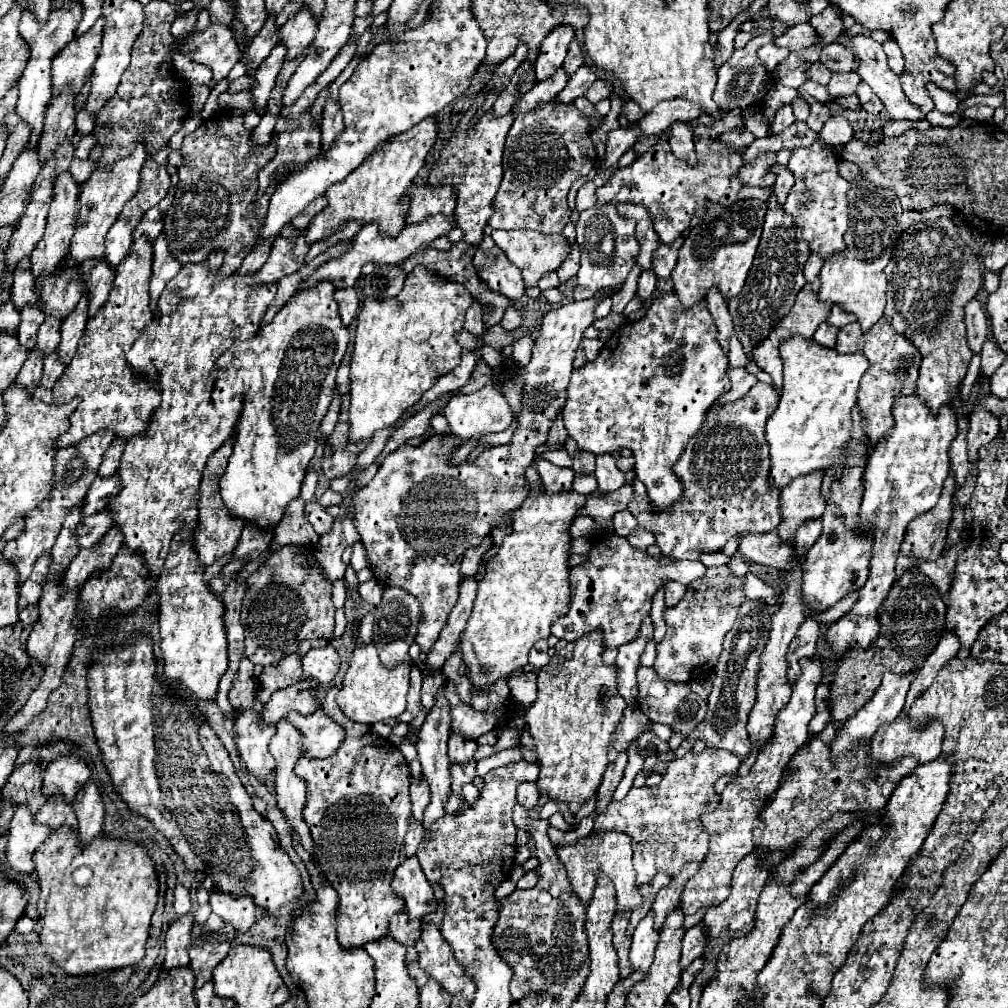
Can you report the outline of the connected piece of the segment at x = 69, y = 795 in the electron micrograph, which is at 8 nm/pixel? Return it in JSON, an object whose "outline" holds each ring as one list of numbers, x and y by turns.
{"outline":[[61,757,47,765,47,771,43,773,43,795,49,799,57,793,63,795,67,803,73,803,77,791,87,783,89,769,85,761,79,757]]}

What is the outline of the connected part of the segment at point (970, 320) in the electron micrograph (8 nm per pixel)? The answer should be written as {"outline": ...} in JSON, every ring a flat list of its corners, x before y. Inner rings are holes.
{"outline":[[975,297,965,305,965,325,971,351,979,353,983,341,987,339,987,317,981,309,981,303]]}

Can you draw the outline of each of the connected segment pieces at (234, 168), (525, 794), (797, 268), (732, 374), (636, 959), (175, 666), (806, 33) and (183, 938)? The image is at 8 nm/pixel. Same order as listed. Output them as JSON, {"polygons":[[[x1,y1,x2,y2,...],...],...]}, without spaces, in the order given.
{"polygons":[[[241,109,217,111,211,119,203,121,203,125,195,133,189,133,183,139,181,149,183,149,185,165,177,169,179,183,175,187,175,199,173,205,163,215,163,233,167,237,169,251,181,265,191,261,207,261,207,257,213,251,223,251,223,265,215,271,215,279,221,281,231,277,241,267,243,259,249,255,249,251,255,245,259,227,263,225,263,215,267,211,265,209,267,199,261,197,261,207,259,207,259,201,255,197,257,173,275,157,275,149,277,149,273,143,255,145,249,139,251,133,243,127,241,115,243,115]],[[525,781,523,785,519,785,519,789,517,789,517,803,525,805,527,809,531,809,531,807,537,805,537,801,539,801,539,791,537,791,535,783]],[[771,197,763,223,763,235,757,247,753,267,745,281,745,287,737,297,729,301,729,313,733,317,735,331,743,349,755,349,761,341,769,337,775,325,789,313,797,293,805,285,801,267,805,265,807,257,809,257,809,249,807,243,801,239,801,231,793,225,791,217,783,213,775,197]],[[739,367,739,369,729,369,727,375,729,375,729,381,731,381,731,389,729,389,727,393,723,393,723,395,715,401,715,407,721,407,721,405,725,405,725,403,733,403,733,401,741,399,741,397,757,383,757,377,751,375,751,373,747,373,743,367]],[[649,913,635,929,633,933,633,941,631,941,631,949,629,949,629,961,633,971,643,971,647,973,647,969,653,963,653,951,655,945,659,941,659,933,653,929,653,915]],[[175,541,173,553,167,557,159,583,159,633,161,653,165,661,165,679,185,685,197,699,213,701,217,697,219,679,227,671,227,639,223,627,223,605,217,595,203,583,203,569,197,561,193,541]],[[801,23,801,25,791,25,787,29,787,33,779,35,775,39,775,45,779,47,787,47,789,51,797,51,797,49,805,49,811,47,817,41,815,29,809,23]],[[187,917,185,923,183,921,171,923,167,937,165,937,165,947,167,947,167,955,165,955,165,963,163,963,165,973,169,973,171,969,189,965,187,945,191,945,191,927,193,927,191,917]]]}

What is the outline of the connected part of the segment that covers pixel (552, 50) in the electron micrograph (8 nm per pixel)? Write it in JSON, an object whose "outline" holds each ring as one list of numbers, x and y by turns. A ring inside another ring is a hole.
{"outline":[[561,25,555,27,541,45,537,63,535,63,535,77,537,81,543,81,547,77,553,77,555,71,563,65,565,55,567,55,567,47,573,41,573,29,569,25]]}

